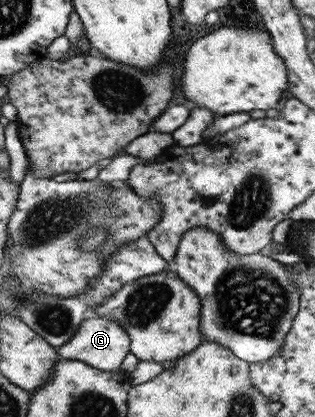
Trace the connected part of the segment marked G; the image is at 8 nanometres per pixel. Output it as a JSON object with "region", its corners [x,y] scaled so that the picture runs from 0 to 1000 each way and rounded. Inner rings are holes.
{"region":[[[295,753],[273,755],[225,813],[175,837],[175,851],[187,859],[257,863],[321,890],[371,887],[403,847],[410,847],[403,799],[384,794],[384,784],[365,767]]]}

